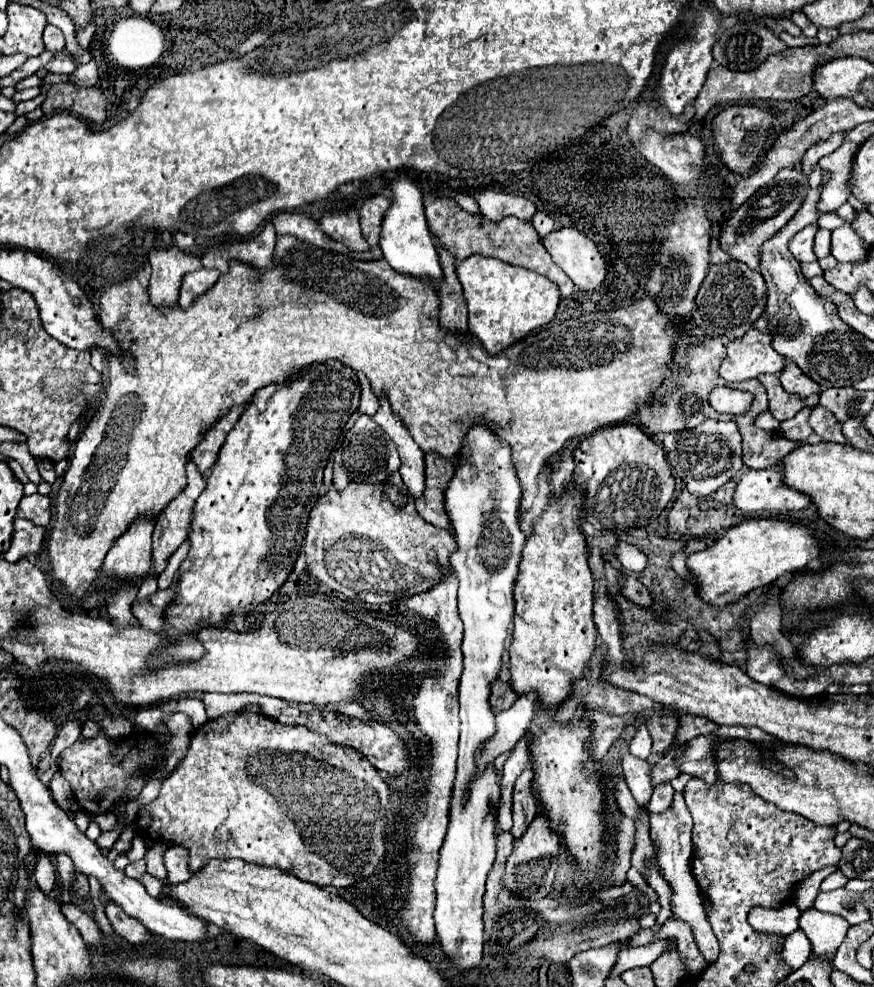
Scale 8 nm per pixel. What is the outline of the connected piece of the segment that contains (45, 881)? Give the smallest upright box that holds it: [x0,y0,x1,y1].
[31,852,55,894]

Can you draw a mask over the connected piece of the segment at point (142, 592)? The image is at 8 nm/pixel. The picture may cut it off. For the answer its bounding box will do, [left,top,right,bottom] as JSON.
[135,574,159,602]

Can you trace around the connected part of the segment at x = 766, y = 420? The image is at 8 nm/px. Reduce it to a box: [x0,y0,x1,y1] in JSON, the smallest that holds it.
[755,411,780,432]

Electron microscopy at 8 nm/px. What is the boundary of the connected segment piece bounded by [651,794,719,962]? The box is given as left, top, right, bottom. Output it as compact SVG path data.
M675 794L673 798L673 806L669 812L663 814L653 814L651 816L651 838L657 842L657 856L659 856L659 870L663 874L663 878L671 884L675 896L673 896L673 918L685 920L693 926L693 934L695 940L699 944L701 954L705 956L705 960L713 962L719 954L719 940L711 930L711 924L705 918L705 910L701 906L704 896L697 885L692 874L691 858L692 858L692 840L691 840L691 814L685 806L683 794Z

